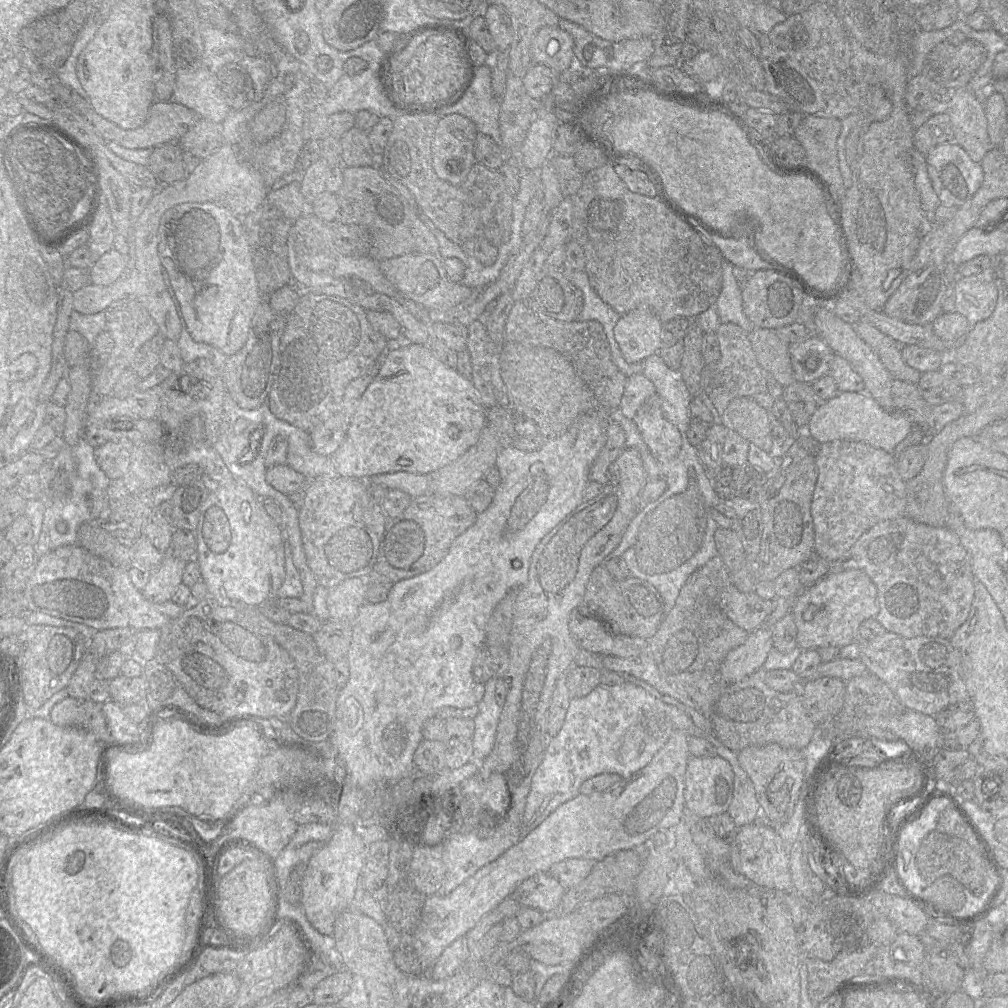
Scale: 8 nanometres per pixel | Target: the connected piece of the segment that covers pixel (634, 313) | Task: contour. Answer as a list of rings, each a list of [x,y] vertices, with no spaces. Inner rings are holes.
[[[644,305],[621,315],[614,335],[624,359],[636,363],[658,354],[663,347],[662,327],[663,323]]]

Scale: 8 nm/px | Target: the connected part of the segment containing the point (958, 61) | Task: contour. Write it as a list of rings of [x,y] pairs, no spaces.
[[[966,39],[959,44],[944,41],[928,53],[922,73],[955,90],[967,86],[986,57],[986,49],[976,40]]]

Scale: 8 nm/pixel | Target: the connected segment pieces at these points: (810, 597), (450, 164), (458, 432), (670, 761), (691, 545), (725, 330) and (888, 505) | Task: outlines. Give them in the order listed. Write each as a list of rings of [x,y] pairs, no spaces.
[[[845,570],[828,574],[809,588],[804,589],[795,599],[793,614],[797,626],[797,646],[801,650],[821,647],[847,646],[858,641],[860,625],[875,618],[880,611],[876,585],[861,570]]]
[[[460,114],[441,117],[431,144],[432,165],[442,180],[461,185],[477,162],[474,144],[478,134],[475,124]]]
[[[404,343],[397,348],[389,348],[380,361],[379,370],[373,381],[368,385],[358,404],[344,437],[338,449],[331,455],[335,473],[342,477],[368,479],[377,474],[393,473],[398,471],[429,475],[436,470],[452,463],[462,456],[478,440],[482,429],[487,424],[487,409],[483,406],[479,393],[471,379],[460,375],[455,368],[445,366],[429,349],[427,345]]]
[[[675,729],[673,731],[673,733],[671,734],[670,738],[668,739],[667,743],[664,745],[664,747],[662,749],[660,749],[657,754],[652,758],[652,760],[642,769],[638,770],[637,772],[635,772],[634,774],[632,774],[629,778],[622,778],[622,780],[615,786],[611,787],[608,790],[602,791],[602,792],[597,792],[597,793],[593,793],[590,795],[585,795],[585,794],[578,794],[576,797],[574,797],[573,799],[563,803],[562,805],[560,805],[555,811],[553,811],[540,825],[538,825],[535,829],[533,829],[530,833],[528,833],[525,837],[521,838],[520,841],[518,843],[516,843],[514,846],[512,846],[511,848],[509,848],[505,853],[503,853],[500,857],[498,857],[496,860],[494,860],[493,862],[483,866],[482,868],[480,868],[474,875],[472,875],[471,877],[469,877],[466,881],[464,881],[462,884],[460,884],[458,887],[456,887],[452,892],[450,892],[448,895],[444,895],[444,896],[440,896],[438,894],[433,894],[432,896],[429,896],[426,898],[425,900],[425,904],[422,910],[422,914],[421,914],[421,918],[419,921],[419,924],[417,926],[417,928],[415,929],[415,931],[413,932],[413,934],[411,936],[408,936],[407,938],[407,943],[410,944],[415,952],[417,953],[420,962],[424,965],[424,969],[428,970],[428,976],[429,976],[429,969],[432,967],[432,965],[438,960],[438,958],[440,957],[440,955],[442,954],[442,952],[444,951],[444,949],[446,947],[448,947],[450,944],[452,944],[455,940],[457,940],[460,937],[465,937],[465,935],[469,932],[469,930],[471,930],[474,926],[476,926],[476,924],[486,915],[488,914],[490,911],[492,911],[494,908],[496,908],[504,899],[506,899],[507,897],[509,897],[513,891],[526,879],[532,877],[533,875],[537,874],[537,873],[549,873],[550,868],[561,861],[564,861],[566,859],[570,859],[570,858],[578,858],[578,859],[589,859],[589,860],[594,860],[596,862],[601,861],[602,859],[604,859],[606,856],[620,851],[620,850],[627,850],[627,849],[633,849],[633,848],[642,848],[646,845],[649,845],[649,839],[651,838],[651,836],[653,836],[655,833],[657,833],[658,831],[668,831],[669,829],[674,829],[675,827],[677,827],[684,818],[685,815],[685,810],[686,810],[686,806],[685,806],[685,772],[686,772],[686,768],[687,768],[687,763],[688,760],[690,759],[690,753],[689,753],[689,749],[688,749],[688,741],[689,741],[690,736],[683,730],[680,729]]]
[[[696,481],[684,492],[663,501],[650,512],[638,531],[634,546],[639,568],[650,575],[670,572],[689,560],[701,547],[710,508]]]
[[[721,323],[719,325],[719,327],[716,330],[716,335],[719,341],[719,345],[720,345],[720,351],[721,351],[721,357],[717,362],[711,363],[706,365],[703,370],[702,370],[702,389],[703,392],[705,392],[709,399],[713,402],[714,406],[716,407],[717,411],[720,414],[724,414],[724,420],[725,420],[725,411],[729,405],[729,403],[737,398],[737,397],[750,397],[753,398],[754,400],[756,400],[762,407],[764,407],[765,409],[767,409],[768,411],[771,411],[771,408],[773,407],[774,403],[776,402],[776,400],[778,400],[779,398],[783,397],[783,392],[784,392],[784,388],[774,377],[773,375],[768,372],[767,370],[765,370],[758,362],[757,357],[753,351],[751,342],[749,340],[748,334],[746,331],[744,331],[739,325],[735,324],[735,323]]]
[[[834,440],[820,445],[816,458],[818,480],[811,504],[815,554],[829,563],[843,557],[857,540],[877,523],[906,516],[906,482],[897,470],[893,454],[863,442]]]

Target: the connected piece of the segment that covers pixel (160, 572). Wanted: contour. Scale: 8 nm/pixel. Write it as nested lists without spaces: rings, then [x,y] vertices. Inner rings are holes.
[[[170,553],[166,554],[160,566],[151,572],[149,581],[142,590],[144,597],[154,603],[170,600],[182,583],[187,563]]]

